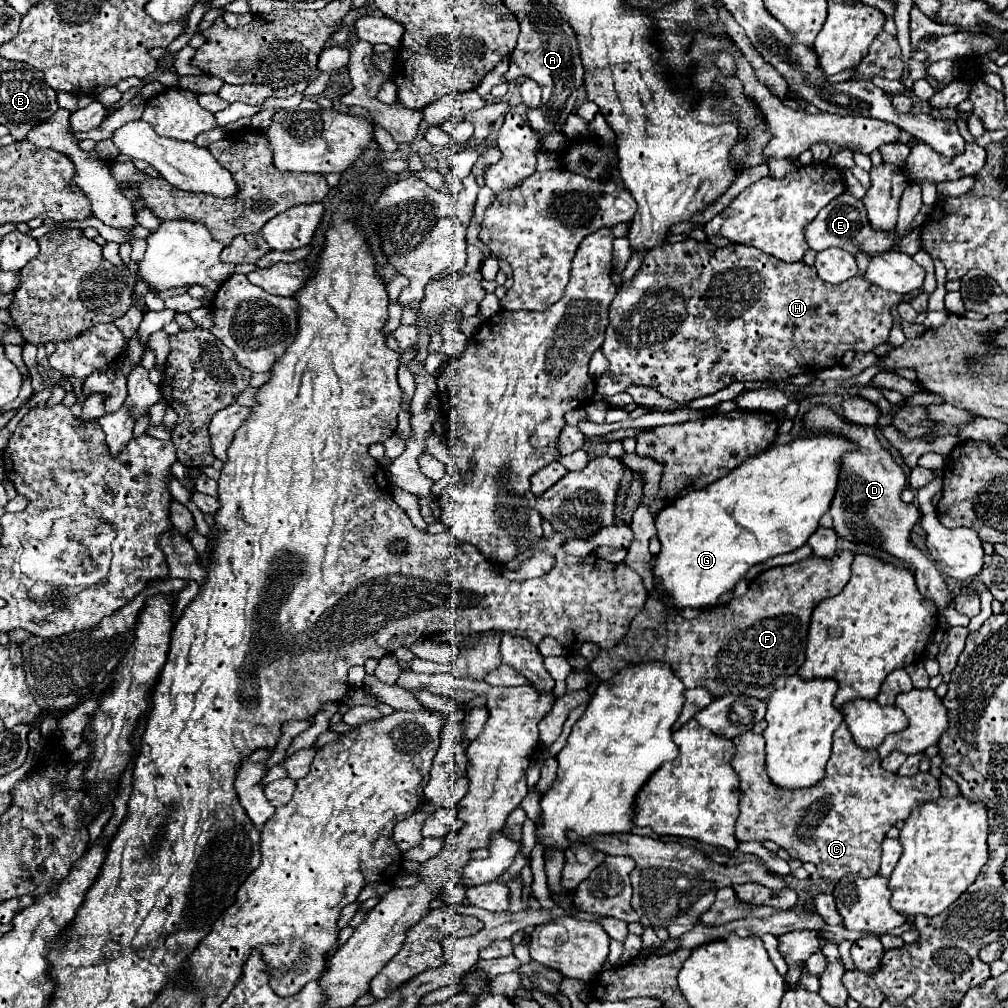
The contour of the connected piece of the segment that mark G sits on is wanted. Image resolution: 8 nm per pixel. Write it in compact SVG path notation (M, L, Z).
M830 433L802 437L788 445L772 445L756 457L746 459L726 477L664 507L654 519L662 547L660 553L654 557L652 577L656 591L662 591L666 595L666 617L676 617L686 607L714 607L718 597L732 591L736 583L744 579L752 565L802 547L818 529L820 517L830 507L838 481L840 457L848 449L852 449L850 441L846 441L844 437L832 437Z

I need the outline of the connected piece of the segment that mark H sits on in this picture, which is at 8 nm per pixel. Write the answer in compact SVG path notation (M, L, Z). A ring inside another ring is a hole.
M686 239L682 243L666 243L666 245L652 249L644 257L642 267L634 275L632 283L624 285L618 291L618 295L614 297L614 301L610 303L610 323L608 323L606 339L602 345L602 351L604 351L606 359L610 361L610 367L598 379L596 393L602 397L612 397L616 393L626 391L632 385L642 385L642 387L652 387L652 389L660 391L664 397L670 397L676 403L686 403L696 397L712 395L720 389L728 387L734 381L782 381L782 379L790 379L798 373L812 373L812 371L818 373L826 367L840 363L840 359L846 351L872 351L874 347L888 343L888 333L892 329L890 307L900 301L910 301L910 297L888 293L884 289L876 289L868 281L864 281L862 277L852 277L840 285L824 285L824 281L820 281L820 277L816 277L816 267L808 267L804 261L786 263L786 261L780 261L780 259L776 259L756 247L748 247L748 245L708 249L704 243L700 243L696 239Z

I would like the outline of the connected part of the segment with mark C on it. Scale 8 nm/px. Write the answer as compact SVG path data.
M842 723L834 733L832 755L826 765L826 775L812 789L776 789L764 773L764 737L752 731L734 739L736 757L732 767L740 777L740 817L736 821L736 839L738 841L774 841L790 853L792 859L810 861L816 865L824 881L838 881L846 873L860 873L862 877L872 877L880 867L880 843L886 837L886 831L896 823L908 819L908 813L916 805L936 801L940 797L940 783L930 773L918 773L914 777L900 777L888 773L880 767L880 757L876 751L862 751L852 743L848 727Z

